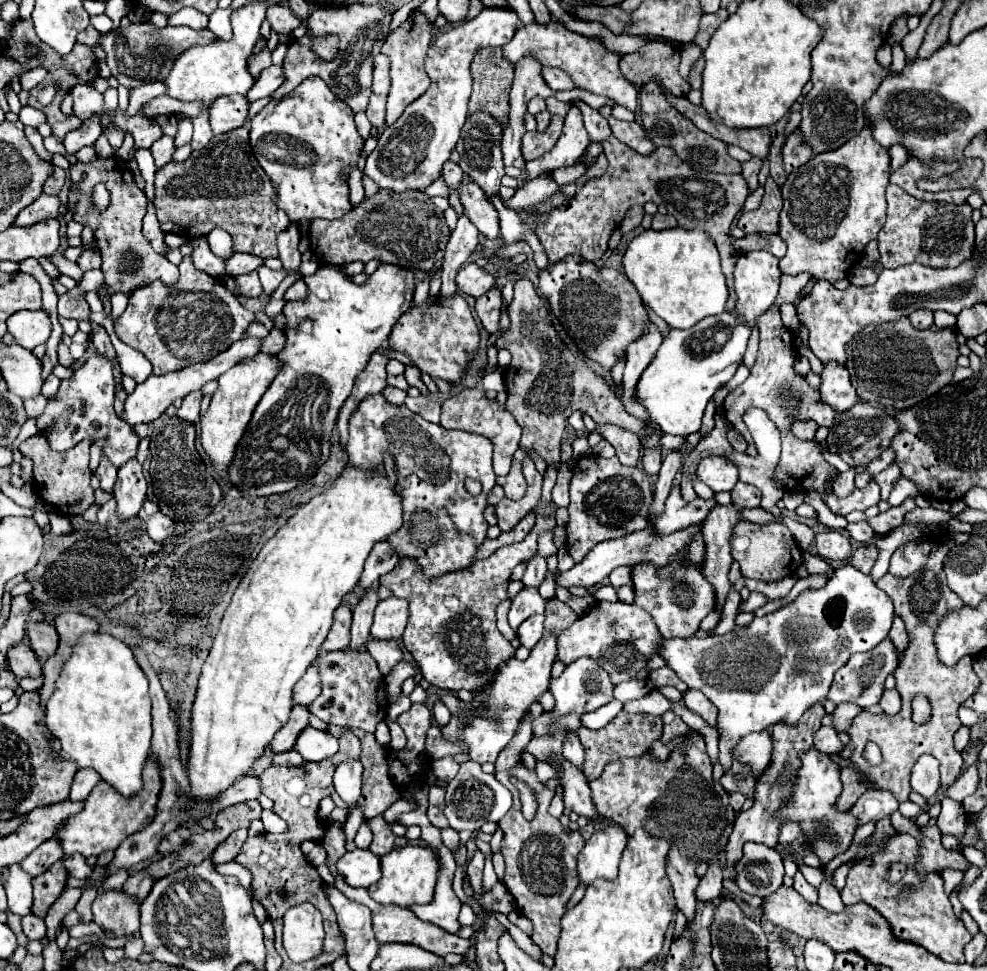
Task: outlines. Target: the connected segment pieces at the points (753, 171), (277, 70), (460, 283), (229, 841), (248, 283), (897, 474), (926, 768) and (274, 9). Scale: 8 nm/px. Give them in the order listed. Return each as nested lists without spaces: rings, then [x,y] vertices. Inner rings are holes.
[[[756,156],[742,164],[742,176],[746,178],[746,182],[750,186],[750,192],[754,192],[758,188],[758,172],[760,172],[760,168],[762,168],[762,160],[756,158]]]
[[[270,66],[266,68],[260,78],[256,80],[256,84],[250,88],[250,92],[246,94],[248,102],[254,102],[266,96],[272,96],[272,92],[282,84],[282,66]]]
[[[468,264],[468,266],[462,266],[458,270],[458,274],[456,274],[456,286],[458,286],[460,292],[464,292],[468,296],[480,298],[492,286],[496,286],[496,280],[484,268],[480,268],[476,264]]]
[[[242,828],[242,830],[236,830],[232,836],[228,836],[228,838],[214,850],[214,854],[212,854],[214,864],[224,864],[224,862],[234,860],[234,858],[238,856],[238,852],[240,852],[246,836],[248,836],[248,832],[246,832],[244,828]]]
[[[258,272],[238,276],[236,282],[238,282],[240,294],[244,294],[244,296],[260,296],[262,294],[262,284],[260,284],[260,278],[258,278]]]
[[[894,462],[894,464],[890,464],[886,470],[882,470],[878,476],[874,476],[872,480],[882,488],[882,498],[888,498],[890,492],[892,492],[892,488],[894,488],[894,484],[896,484],[900,478],[902,478],[902,470],[900,470],[898,464]]]
[[[930,754],[920,756],[912,770],[912,790],[922,794],[924,798],[932,798],[940,788],[940,774],[938,774],[938,760]]]
[[[268,6],[266,16],[272,22],[274,30],[284,36],[292,34],[300,26],[300,18],[294,12],[290,12],[290,8],[286,8],[286,6]]]

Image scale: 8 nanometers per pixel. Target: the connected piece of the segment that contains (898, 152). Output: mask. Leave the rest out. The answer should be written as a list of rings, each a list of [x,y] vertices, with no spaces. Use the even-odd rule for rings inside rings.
[[[892,146],[890,148],[890,158],[892,158],[892,170],[902,168],[902,164],[906,162],[906,150],[904,150],[904,146]]]

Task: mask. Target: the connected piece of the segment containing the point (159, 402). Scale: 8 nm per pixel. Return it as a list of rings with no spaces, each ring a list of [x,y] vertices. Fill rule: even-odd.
[[[248,336],[248,338],[236,340],[226,352],[220,352],[218,356],[214,356],[214,358],[208,360],[208,362],[192,364],[192,366],[186,366],[186,368],[178,370],[178,372],[170,372],[170,374],[162,374],[162,376],[150,376],[146,382],[138,384],[132,394],[128,394],[128,398],[126,398],[126,410],[124,410],[124,414],[122,414],[120,418],[126,420],[130,426],[136,426],[136,424],[140,424],[140,422],[150,424],[152,420],[156,420],[158,416],[162,416],[162,414],[166,412],[166,408],[168,408],[176,398],[182,400],[186,394],[200,390],[206,382],[218,380],[220,374],[228,372],[228,370],[230,370],[232,366],[236,366],[240,360],[254,358],[254,356],[260,352],[260,348],[262,348],[262,338]]]

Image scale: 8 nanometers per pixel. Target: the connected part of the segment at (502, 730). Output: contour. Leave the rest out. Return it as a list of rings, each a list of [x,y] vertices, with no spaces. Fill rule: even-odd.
[[[544,632],[540,642],[532,648],[528,660],[508,658],[498,664],[492,684],[486,684],[482,692],[472,692],[472,700],[464,702],[456,694],[442,696],[442,702],[452,712],[452,720],[446,726],[440,726],[442,738],[446,742],[458,742],[466,746],[464,752],[472,762],[496,762],[500,750],[514,738],[522,718],[530,714],[530,706],[542,696],[550,686],[550,670],[556,658],[556,634]],[[484,702],[486,706],[480,706]],[[468,720],[468,722],[466,722]]]

